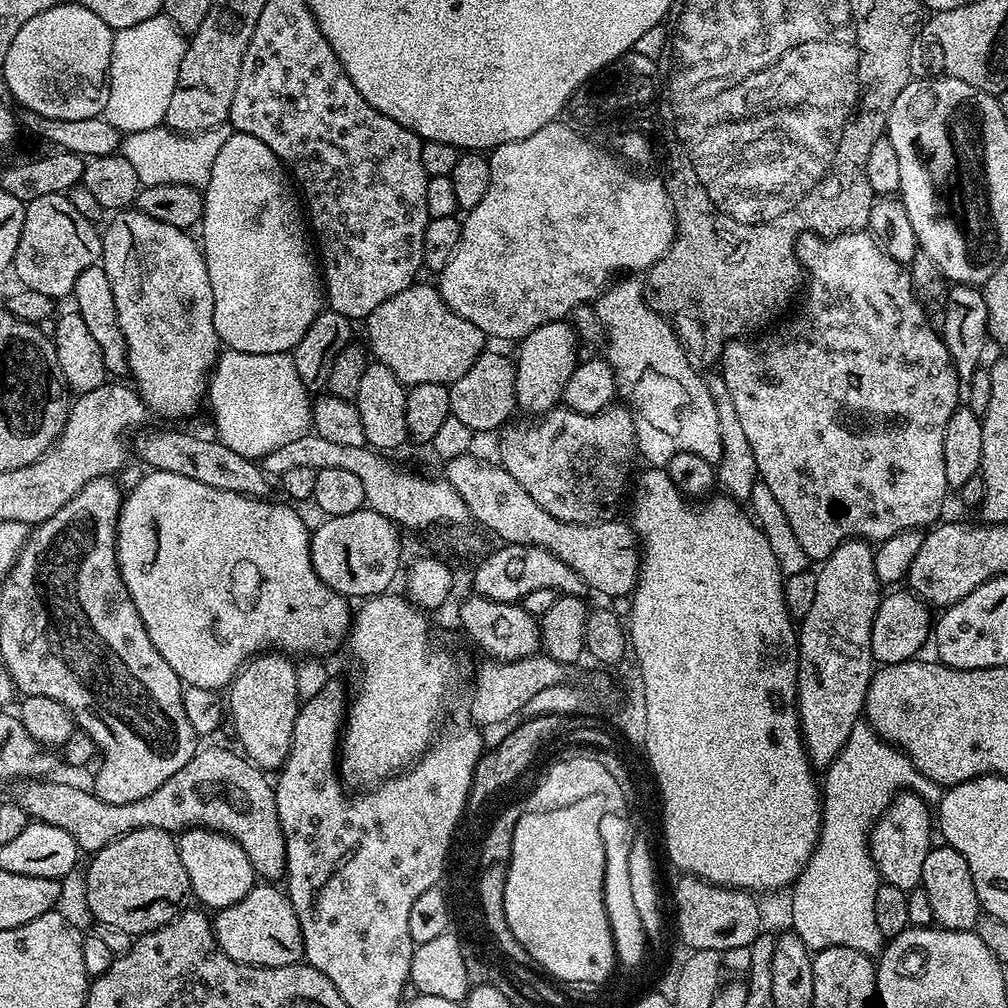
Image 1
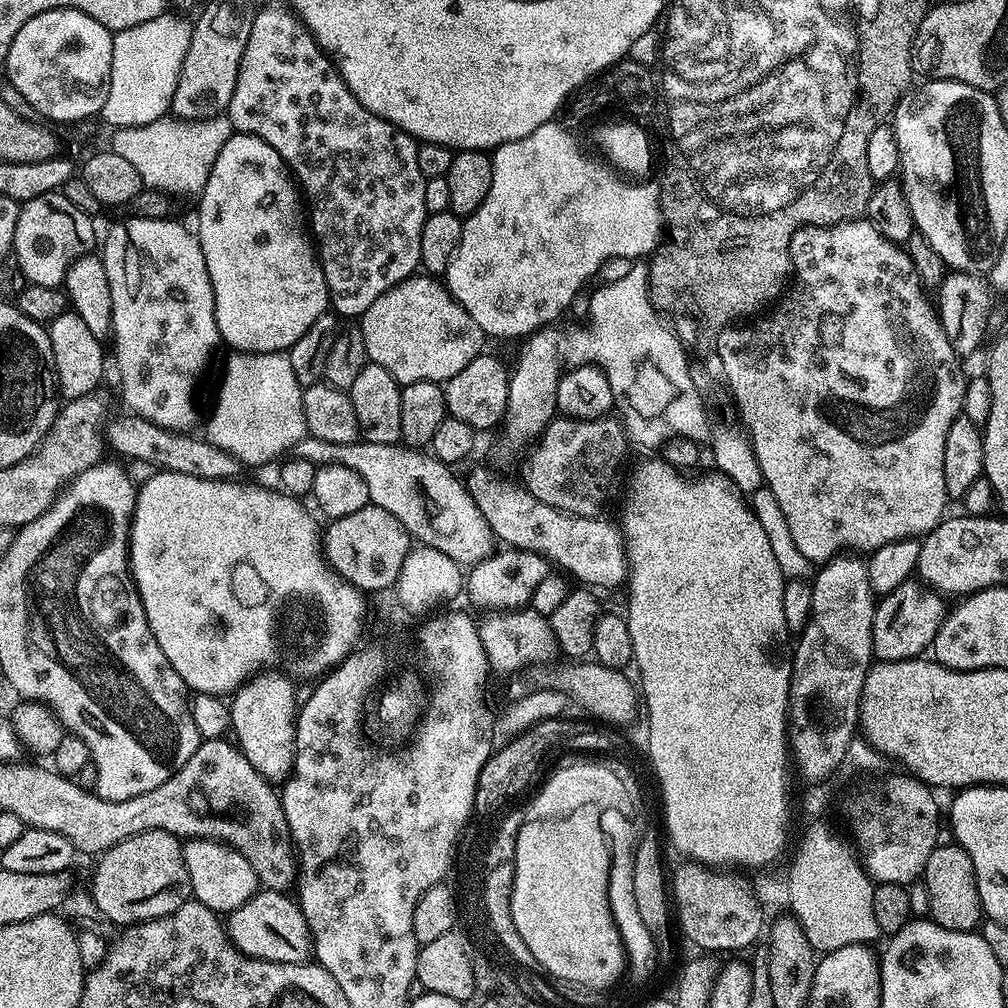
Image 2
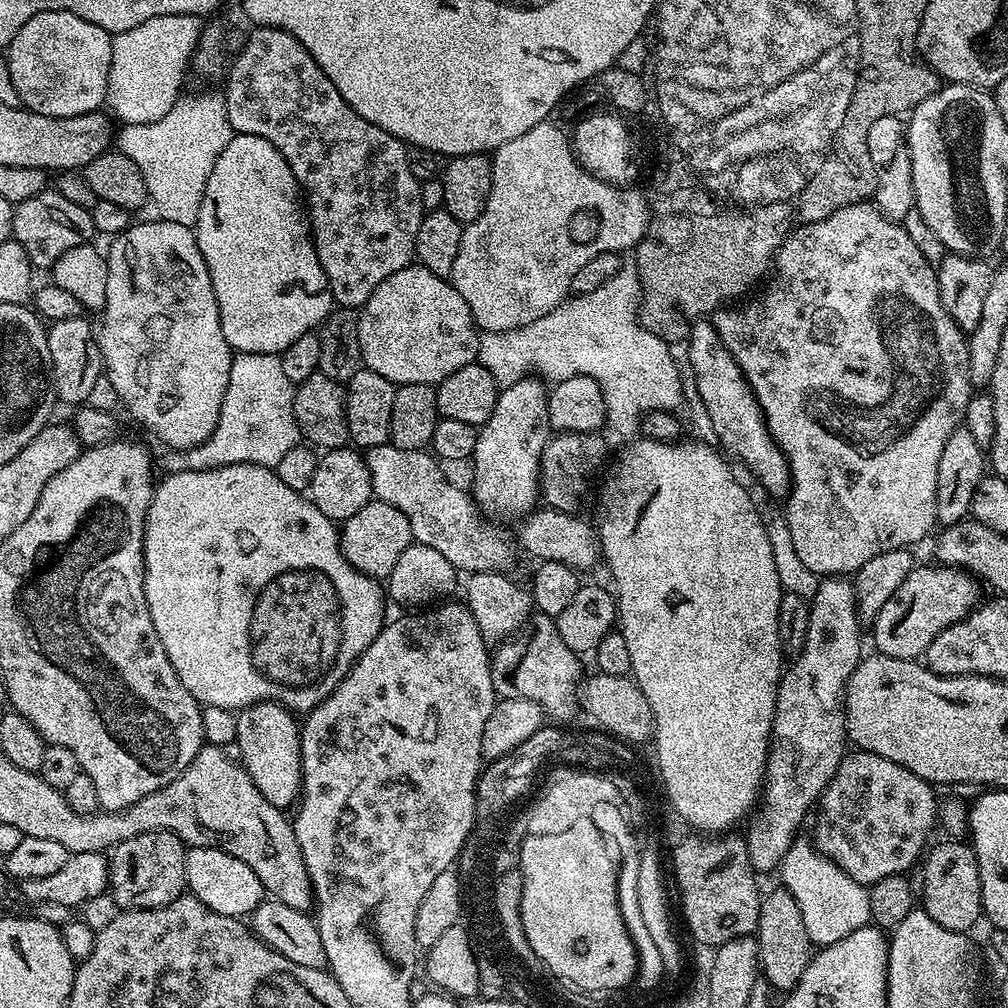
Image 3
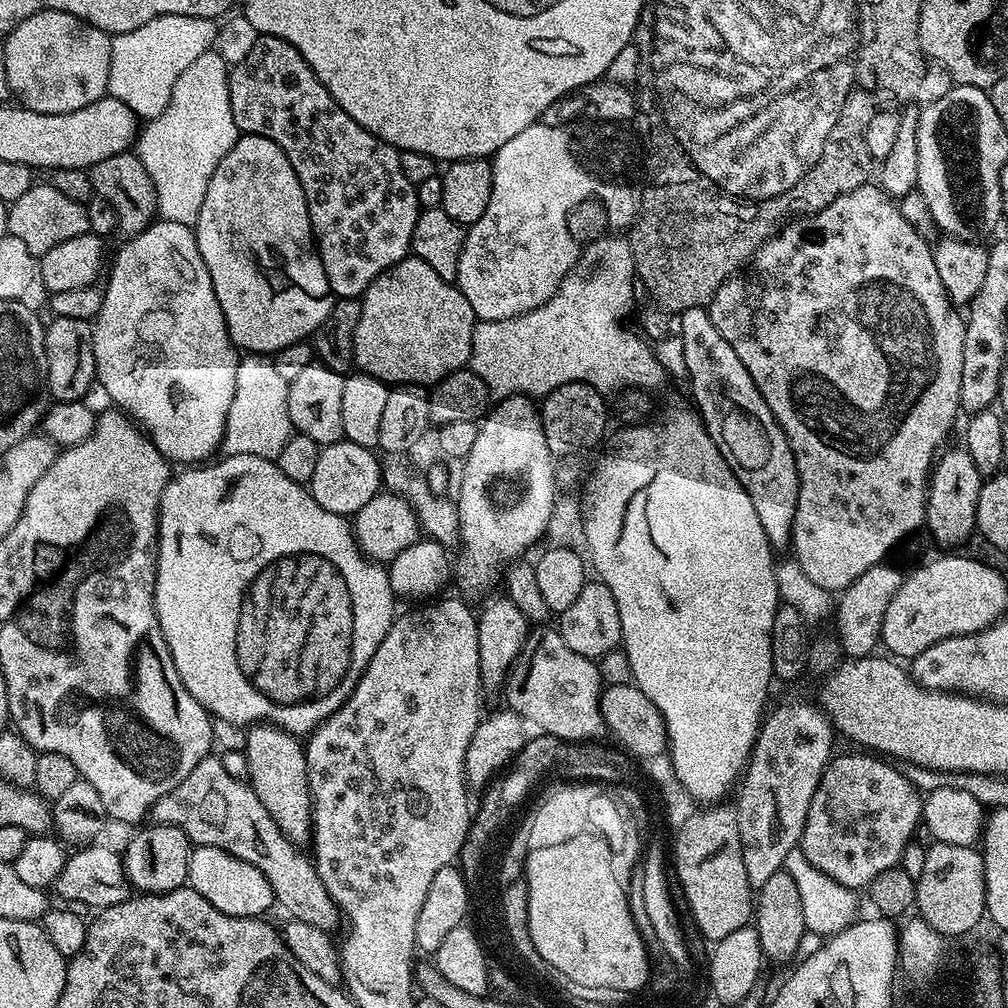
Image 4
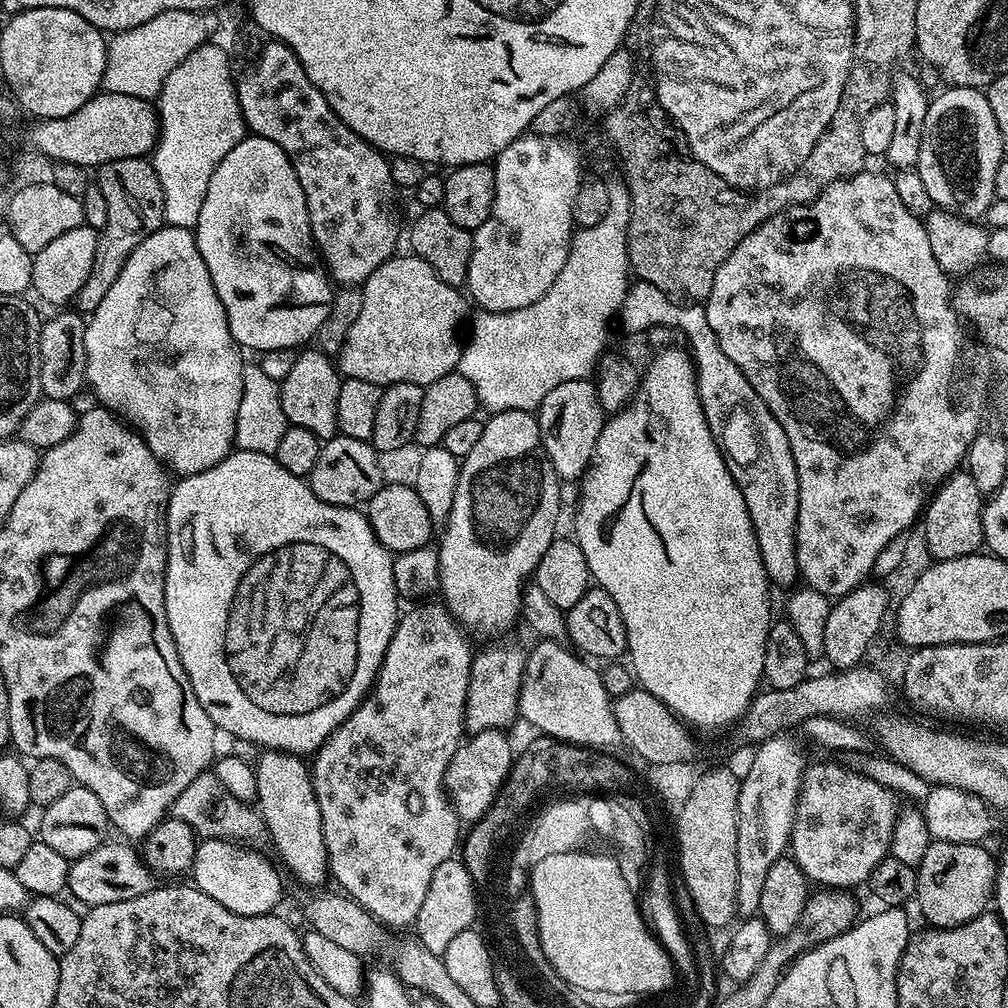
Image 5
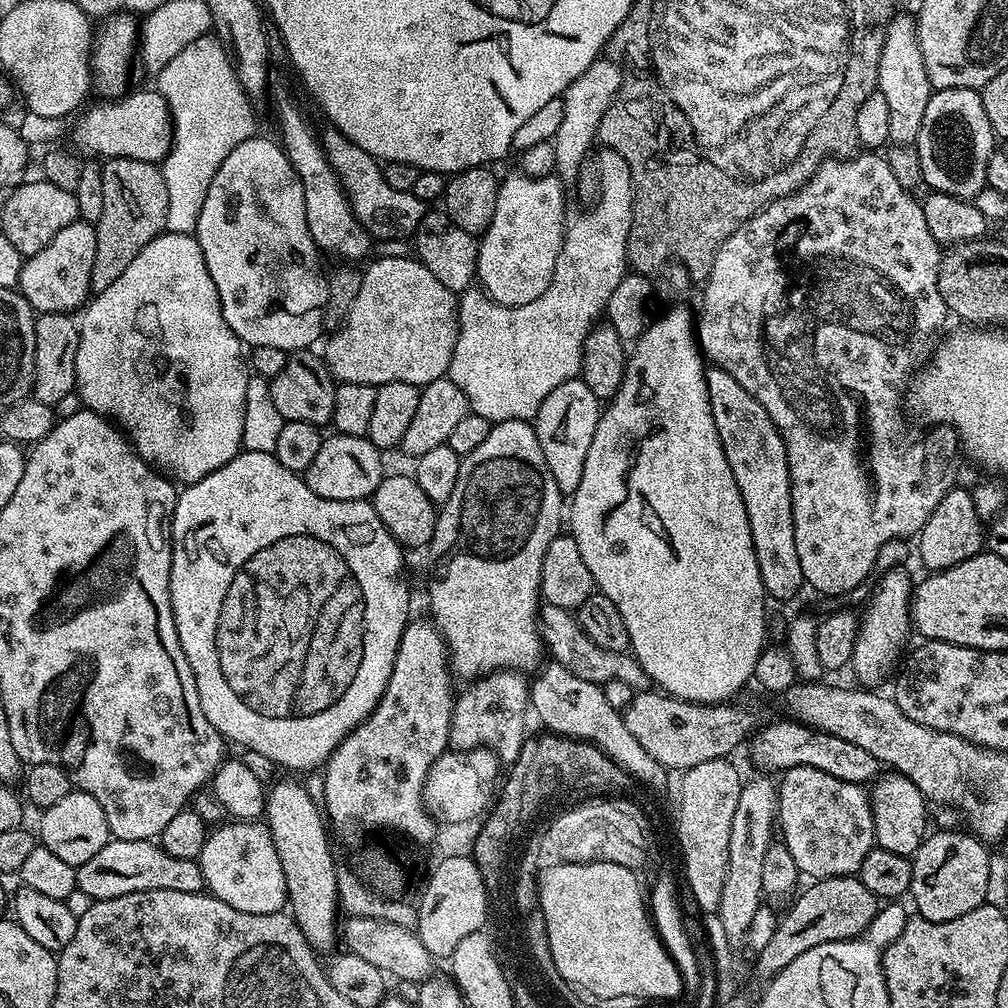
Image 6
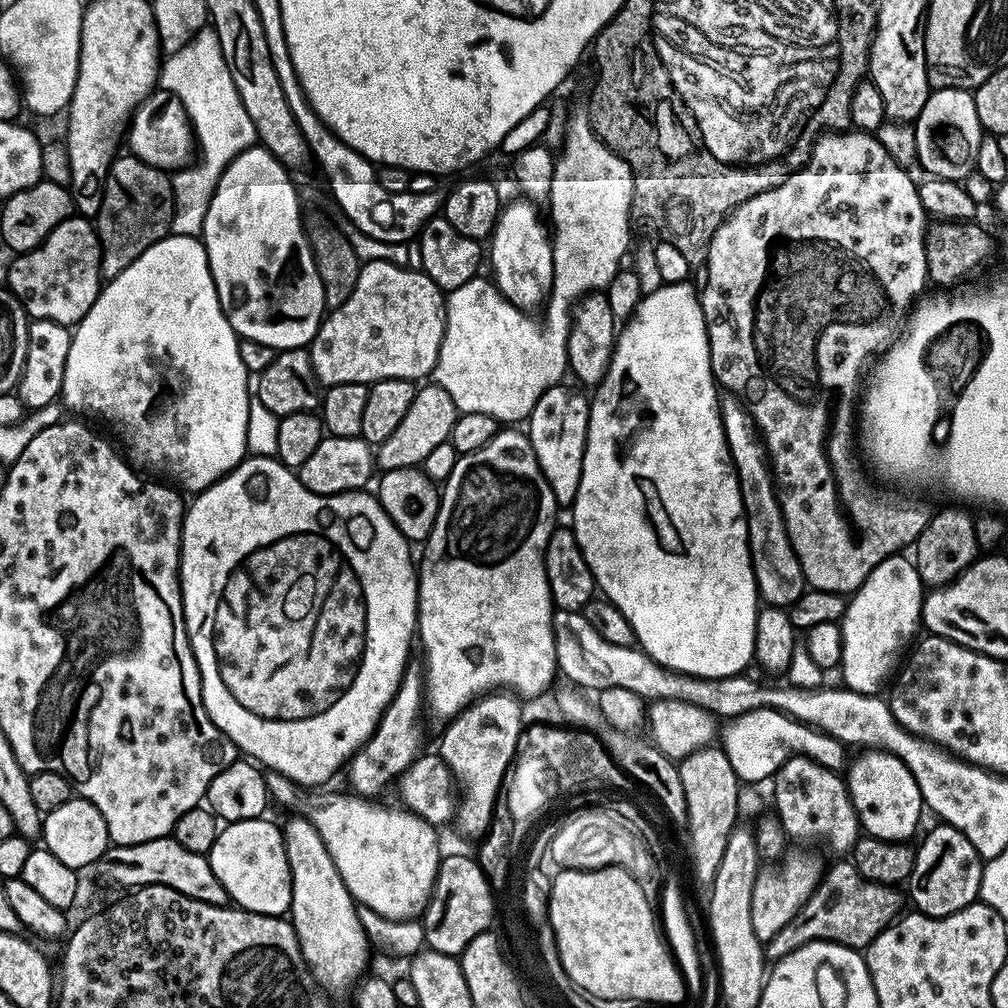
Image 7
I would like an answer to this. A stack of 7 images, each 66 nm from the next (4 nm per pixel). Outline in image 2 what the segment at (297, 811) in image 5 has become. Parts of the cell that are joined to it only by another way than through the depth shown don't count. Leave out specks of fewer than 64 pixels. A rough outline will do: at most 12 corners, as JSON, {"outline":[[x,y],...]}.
{"outline":[[276,670],[230,700],[231,735],[269,782],[292,775],[298,699]]}

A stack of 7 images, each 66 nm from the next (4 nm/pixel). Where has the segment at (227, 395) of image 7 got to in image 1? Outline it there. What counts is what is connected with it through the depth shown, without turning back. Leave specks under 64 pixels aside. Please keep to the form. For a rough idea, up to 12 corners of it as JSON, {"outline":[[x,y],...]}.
{"outline":[[124,210],[102,263],[149,413],[180,420],[218,359],[201,245]]}

